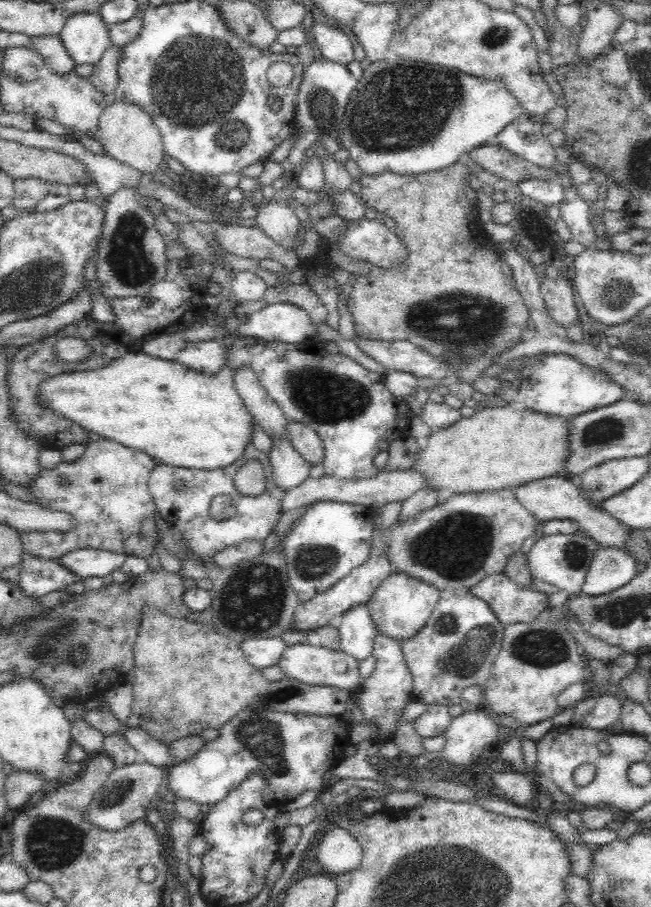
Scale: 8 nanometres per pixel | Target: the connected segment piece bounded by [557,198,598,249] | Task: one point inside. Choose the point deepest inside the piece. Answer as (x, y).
(574, 213)

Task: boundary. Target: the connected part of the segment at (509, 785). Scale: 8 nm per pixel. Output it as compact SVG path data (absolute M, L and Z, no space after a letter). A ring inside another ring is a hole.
M496 771L490 775L492 793L506 794L508 802L527 806L535 795L536 784L527 773Z

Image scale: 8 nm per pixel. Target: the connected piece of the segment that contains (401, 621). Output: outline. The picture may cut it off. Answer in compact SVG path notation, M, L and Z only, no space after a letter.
M404 571L393 572L378 586L366 604L378 632L393 640L400 640L422 629L440 600L440 592L436 586L421 580L418 576L408 575L408 572Z

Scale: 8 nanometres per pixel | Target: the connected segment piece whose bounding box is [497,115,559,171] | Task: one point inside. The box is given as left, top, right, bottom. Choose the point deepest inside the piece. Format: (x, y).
(523, 138)

